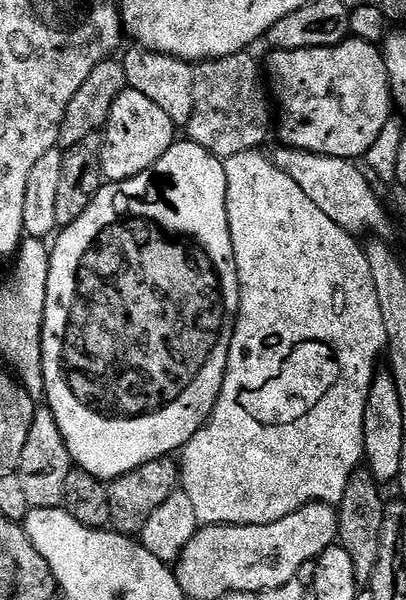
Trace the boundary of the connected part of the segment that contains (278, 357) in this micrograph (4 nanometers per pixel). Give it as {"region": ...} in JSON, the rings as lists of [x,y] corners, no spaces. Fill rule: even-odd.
{"region":[[[253,151],[234,155],[232,158],[224,161],[224,170],[226,171],[226,215],[228,216],[228,226],[230,227],[230,239],[234,247],[234,259],[238,267],[238,283],[240,284],[240,313],[236,317],[236,325],[232,328],[232,342],[230,343],[230,355],[226,363],[226,375],[222,383],[222,391],[218,395],[218,399],[214,403],[214,411],[209,415],[208,422],[201,427],[196,434],[188,440],[188,444],[182,450],[182,456],[179,458],[178,465],[180,468],[180,481],[182,482],[182,491],[186,495],[190,495],[190,503],[194,503],[194,515],[197,522],[201,526],[205,525],[265,525],[266,523],[274,523],[278,519],[286,519],[286,515],[290,515],[294,511],[298,511],[304,505],[310,505],[313,501],[322,501],[325,505],[333,507],[339,506],[342,499],[342,491],[346,491],[346,483],[350,483],[350,475],[355,469],[361,468],[362,458],[364,456],[364,416],[366,415],[366,395],[370,395],[370,387],[372,381],[377,375],[378,366],[381,364],[382,358],[385,356],[388,344],[386,343],[386,326],[382,323],[382,311],[378,311],[378,295],[374,295],[374,283],[370,279],[370,263],[366,263],[366,255],[364,254],[361,242],[353,234],[346,232],[342,227],[338,227],[338,223],[334,223],[334,219],[330,219],[330,215],[326,215],[323,211],[318,211],[318,207],[314,207],[314,203],[310,203],[310,198],[306,196],[306,191],[302,191],[302,187],[298,187],[298,183],[294,183],[294,179],[290,179],[290,175],[283,173],[277,165],[267,156],[262,155],[263,152]]]}

